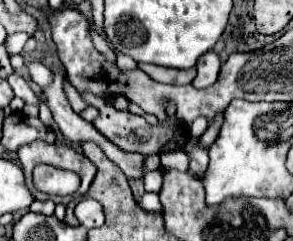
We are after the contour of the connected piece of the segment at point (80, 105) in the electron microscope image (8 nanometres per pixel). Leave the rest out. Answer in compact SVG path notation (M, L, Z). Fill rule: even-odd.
M65 79L65 83L63 83L63 89L65 89L65 95L67 95L67 101L69 101L69 105L73 107L73 111L77 111L77 113L81 113L87 105L85 105L85 101L81 99L81 95L77 93L77 89Z

